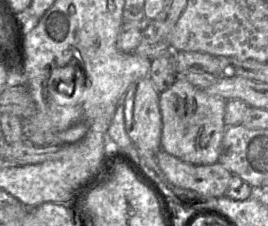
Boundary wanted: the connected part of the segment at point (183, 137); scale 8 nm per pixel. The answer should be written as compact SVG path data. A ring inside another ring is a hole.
M179 76L174 84L160 93L162 119L161 150L193 165L218 162L221 143L227 129L224 123L226 100L211 96Z

